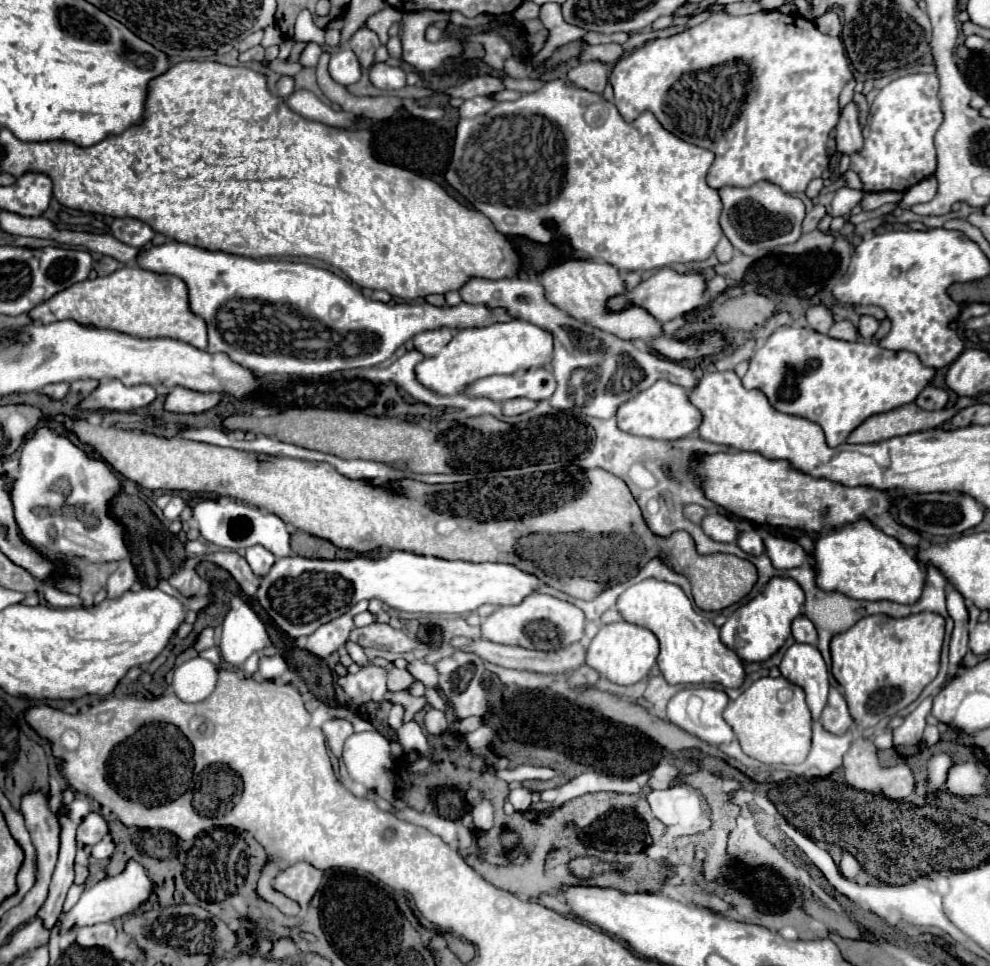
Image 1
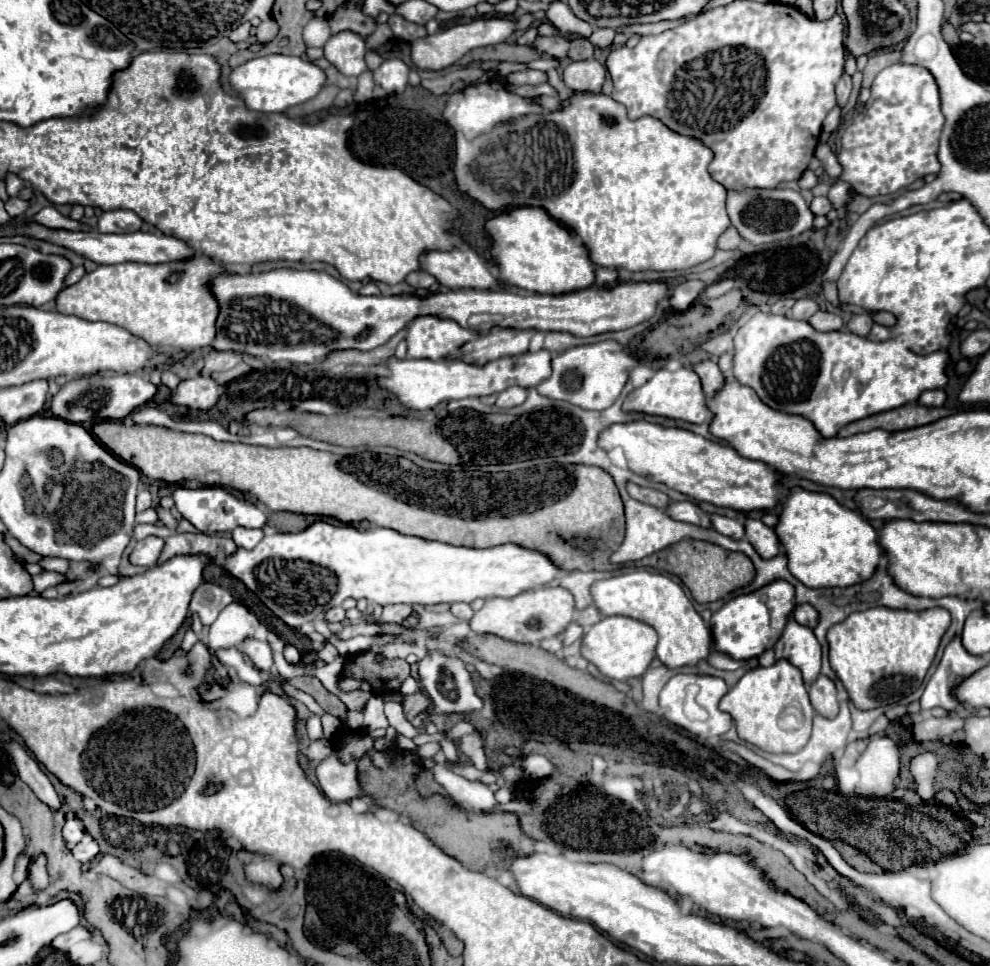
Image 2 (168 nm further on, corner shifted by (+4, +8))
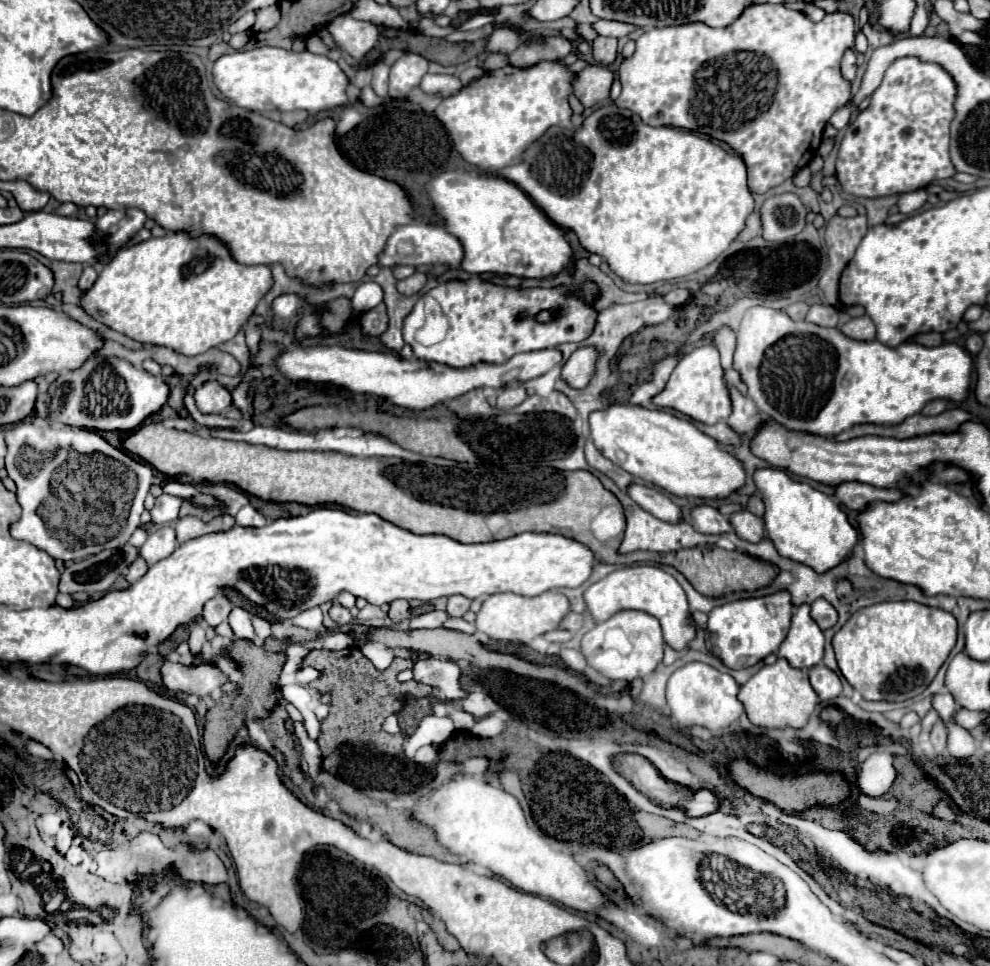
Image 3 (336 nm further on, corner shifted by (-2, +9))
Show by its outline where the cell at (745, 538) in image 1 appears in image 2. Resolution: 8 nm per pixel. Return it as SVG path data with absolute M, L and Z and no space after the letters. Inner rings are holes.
M711 514L711 524L723 536L729 536L729 538L735 538L735 540L745 536L743 524L739 520L733 520L733 518L727 518L727 516L719 516L719 514Z

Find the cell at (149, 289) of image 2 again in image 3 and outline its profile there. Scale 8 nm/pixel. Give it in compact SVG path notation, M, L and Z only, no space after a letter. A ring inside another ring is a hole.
M169 233L167 237L151 237L139 245L121 249L109 263L105 263L105 269L99 273L93 287L81 293L79 305L87 315L129 339L167 347L181 355L199 355L233 339L251 317L261 297L269 291L271 283L271 269L267 265L249 267L235 263L227 247L209 235L191 239L185 233Z

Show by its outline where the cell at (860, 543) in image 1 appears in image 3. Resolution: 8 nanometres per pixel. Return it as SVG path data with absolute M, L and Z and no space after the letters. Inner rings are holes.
M759 469L753 477L765 503L763 521L767 535L783 557L805 563L813 567L813 571L829 571L829 567L837 567L841 559L849 559L861 535L833 497L813 489L809 483L793 481L781 469Z

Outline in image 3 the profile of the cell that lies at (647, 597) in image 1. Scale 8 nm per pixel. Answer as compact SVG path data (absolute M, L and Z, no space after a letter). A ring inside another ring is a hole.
M629 565L609 573L601 581L587 587L585 603L595 621L605 621L613 617L617 611L625 611L625 609L637 609L657 617L661 623L665 643L675 651L689 647L689 643L697 637L697 625L691 621L691 611L689 611L689 601L685 599L685 591L681 591L681 585L677 583L677 579L673 579L673 575L653 565Z

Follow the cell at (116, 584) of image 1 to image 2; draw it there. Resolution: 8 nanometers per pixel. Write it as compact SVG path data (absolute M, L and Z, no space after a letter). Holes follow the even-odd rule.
M149 536L149 538L145 538L145 540L139 540L139 542L135 544L131 556L129 556L131 564L135 564L135 566L145 566L145 568L155 566L157 560L159 560L159 554L161 554L161 550L163 550L163 544L165 544L165 540L159 538L159 536Z

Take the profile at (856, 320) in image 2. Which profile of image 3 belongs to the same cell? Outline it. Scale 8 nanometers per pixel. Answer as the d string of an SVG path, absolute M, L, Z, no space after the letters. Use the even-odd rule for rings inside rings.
M863 315L863 317L853 317L851 321L847 321L841 331L851 337L851 339L859 339L859 341L871 341L875 339L875 323Z

